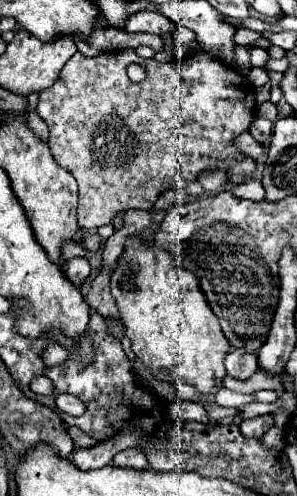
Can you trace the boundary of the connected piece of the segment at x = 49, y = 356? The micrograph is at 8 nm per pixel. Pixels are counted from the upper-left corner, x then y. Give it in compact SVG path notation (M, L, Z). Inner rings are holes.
M50 343L50 345L44 349L42 361L44 361L44 365L46 365L46 367L60 365L60 363L68 361L68 349L66 349L66 347L62 347L60 343Z

